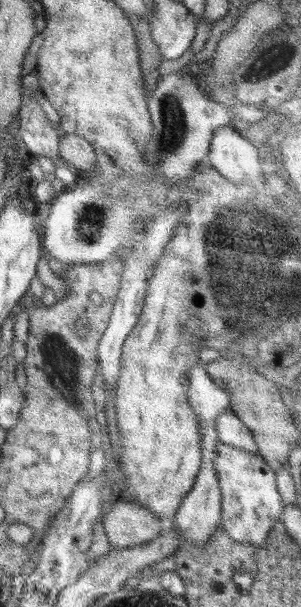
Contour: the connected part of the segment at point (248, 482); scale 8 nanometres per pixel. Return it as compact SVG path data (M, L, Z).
M217 442L217 458L213 460L213 465L218 470L222 497L221 527L233 541L240 544L262 544L271 527L281 519L284 509L276 486L275 470L260 455L223 442Z

